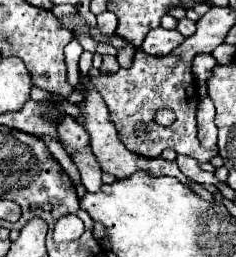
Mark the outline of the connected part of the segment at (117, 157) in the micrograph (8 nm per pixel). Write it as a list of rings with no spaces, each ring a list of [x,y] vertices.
[[[81,77],[81,83],[87,91],[85,95],[85,103],[83,103],[83,129],[89,133],[89,139],[91,139],[91,149],[93,149],[93,155],[95,159],[99,161],[101,169],[115,175],[117,179],[127,179],[131,177],[135,171],[149,171],[151,175],[159,177],[159,175],[169,175],[169,177],[175,177],[179,179],[181,183],[187,185],[187,177],[179,171],[177,163],[175,161],[165,161],[163,157],[155,157],[155,159],[149,159],[149,157],[141,157],[129,149],[125,149],[125,145],[121,145],[119,137],[117,137],[117,129],[113,127],[113,123],[109,121],[109,111],[107,111],[107,105],[105,101],[101,101],[101,95],[97,93],[97,89],[89,83],[89,79],[83,79]]]

